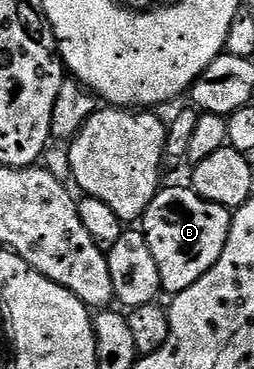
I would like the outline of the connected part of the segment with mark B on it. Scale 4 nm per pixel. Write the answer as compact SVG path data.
M164 185L160 188L141 219L149 252L153 252L153 260L157 260L161 287L171 296L197 284L205 272L213 269L225 248L231 227L232 211L205 200L194 190L183 186Z

